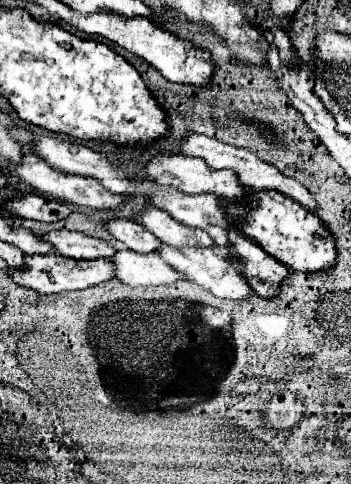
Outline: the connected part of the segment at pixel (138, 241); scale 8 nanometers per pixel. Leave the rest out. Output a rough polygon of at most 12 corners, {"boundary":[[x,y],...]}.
{"boundary":[[126,218],[102,226],[128,250],[150,254],[162,246],[146,228]]}

